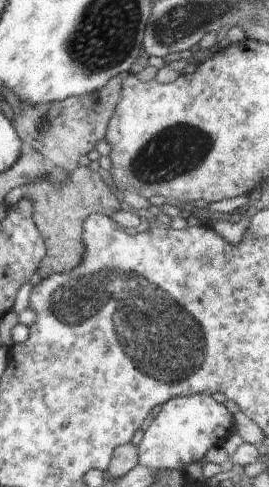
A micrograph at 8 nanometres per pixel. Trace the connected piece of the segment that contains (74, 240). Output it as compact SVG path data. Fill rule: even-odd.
M78 165L72 172L69 172L64 182L52 182L48 180L47 173L45 173L42 178L27 182L24 189L25 197L28 197L32 203L33 221L46 247L45 255L36 271L40 278L45 278L52 273L66 272L79 265L84 254L83 222L87 217L91 214L114 217L125 207L114 197L99 172L83 165Z

